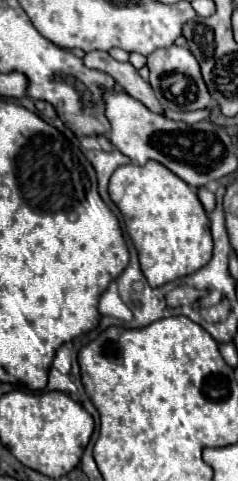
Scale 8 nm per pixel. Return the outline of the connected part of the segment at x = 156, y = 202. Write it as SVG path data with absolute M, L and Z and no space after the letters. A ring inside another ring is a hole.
M151 160L145 166L119 166L109 180L109 196L125 218L141 270L153 288L189 276L211 260L213 240L203 204L197 192L163 164Z

